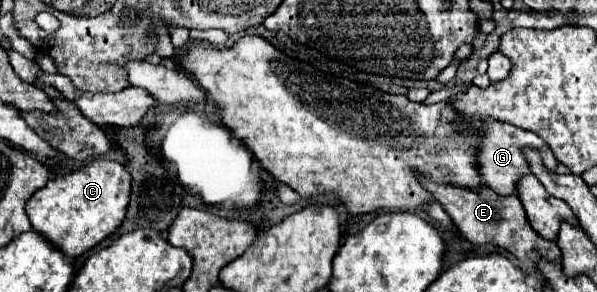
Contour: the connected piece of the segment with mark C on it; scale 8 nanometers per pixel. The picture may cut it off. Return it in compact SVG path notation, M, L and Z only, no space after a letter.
M97 158L39 188L27 202L27 216L35 232L43 232L51 244L59 244L59 248L67 252L67 258L75 258L97 246L121 226L129 204L129 192L129 172L119 162Z

